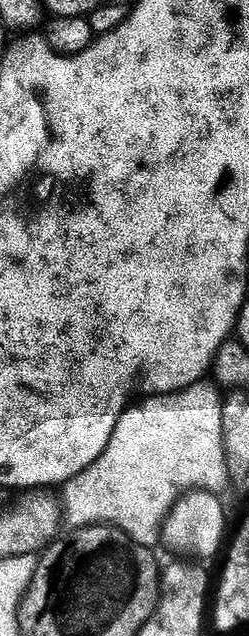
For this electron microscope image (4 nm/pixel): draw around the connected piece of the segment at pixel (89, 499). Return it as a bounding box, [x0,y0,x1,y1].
[61,382,229,549]

